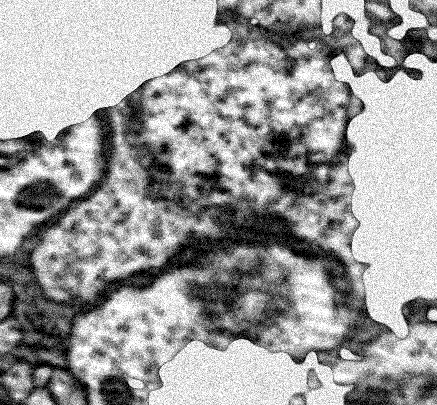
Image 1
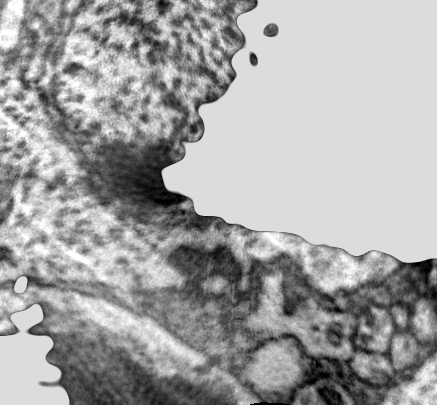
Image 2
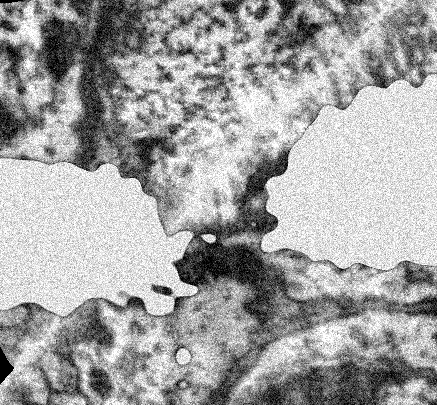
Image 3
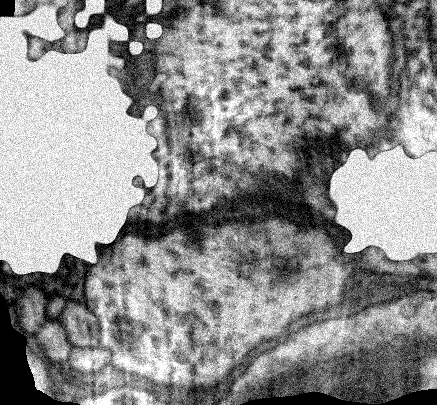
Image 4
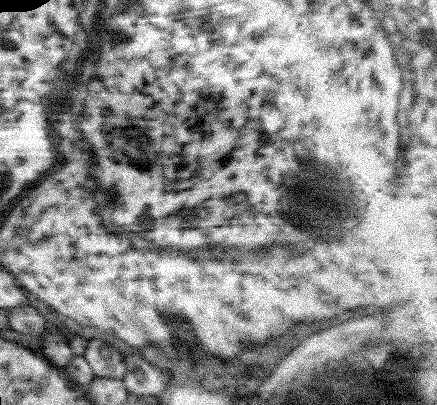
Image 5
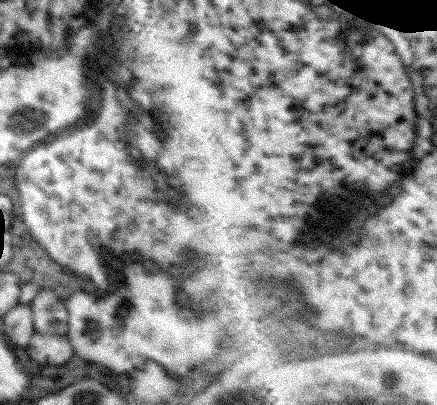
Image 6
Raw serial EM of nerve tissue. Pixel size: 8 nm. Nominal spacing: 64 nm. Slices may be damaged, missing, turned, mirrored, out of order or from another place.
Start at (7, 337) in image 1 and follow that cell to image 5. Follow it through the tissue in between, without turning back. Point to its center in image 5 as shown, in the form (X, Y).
(27, 320)

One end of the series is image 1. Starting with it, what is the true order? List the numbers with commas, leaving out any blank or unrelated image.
1, 4, 3, 6, 2, 5

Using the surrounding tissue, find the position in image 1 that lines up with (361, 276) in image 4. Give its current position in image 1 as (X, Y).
(333, 312)

